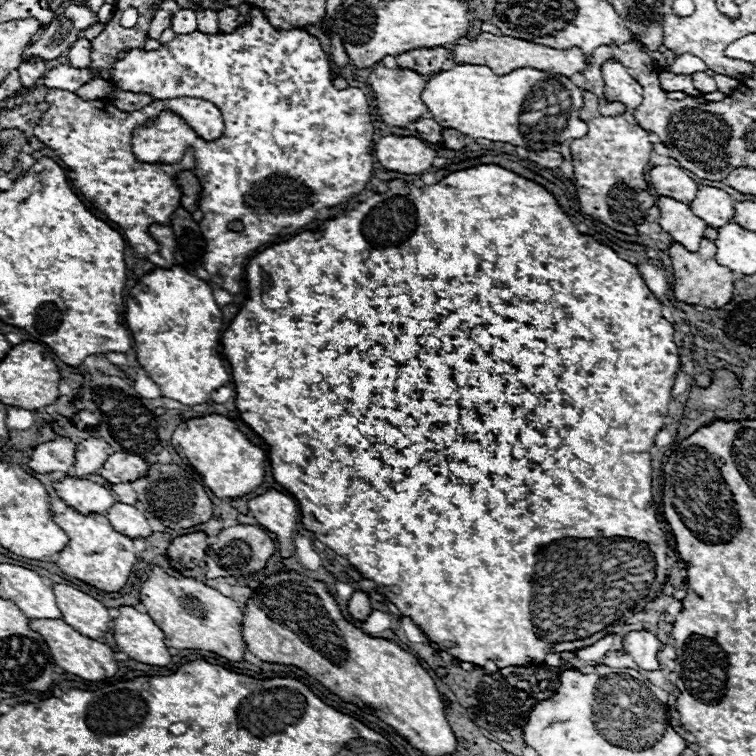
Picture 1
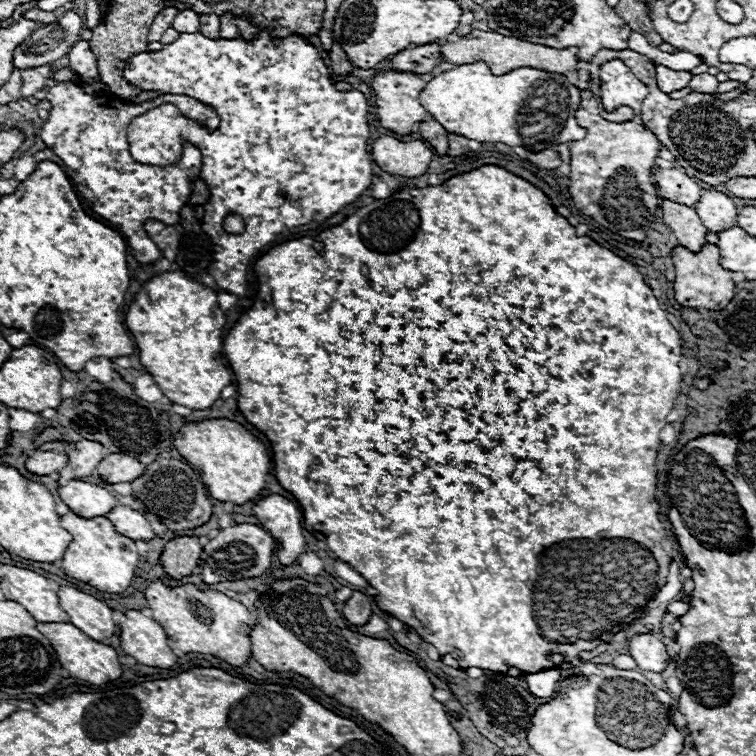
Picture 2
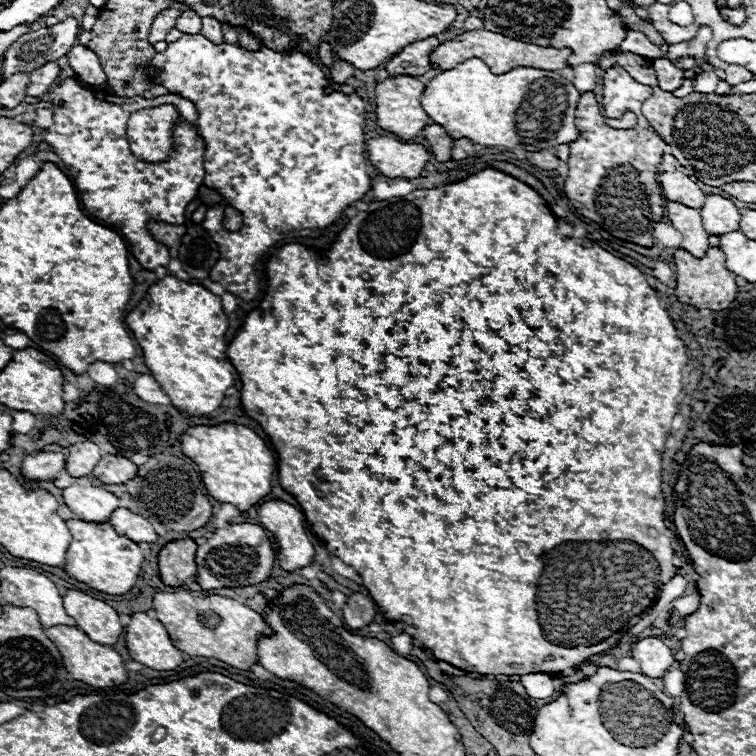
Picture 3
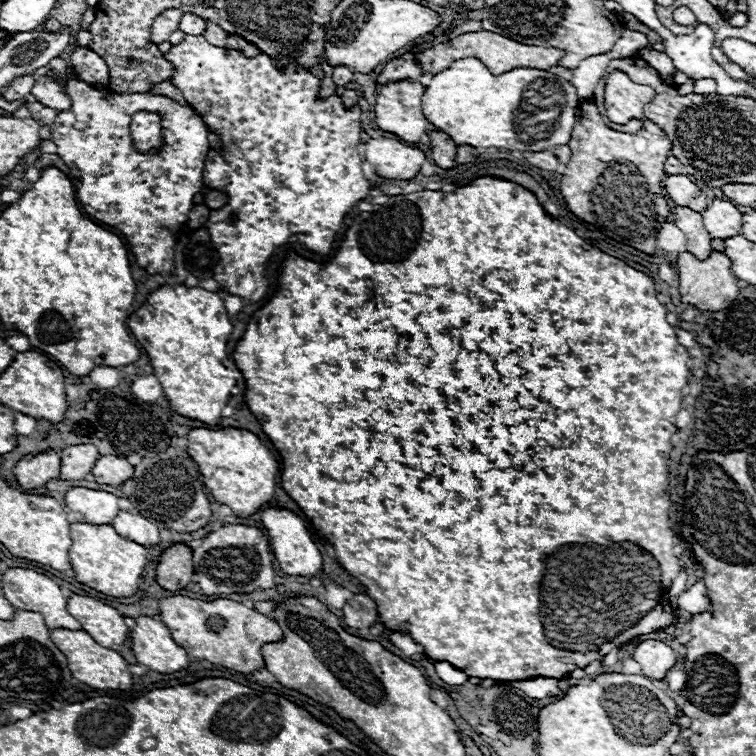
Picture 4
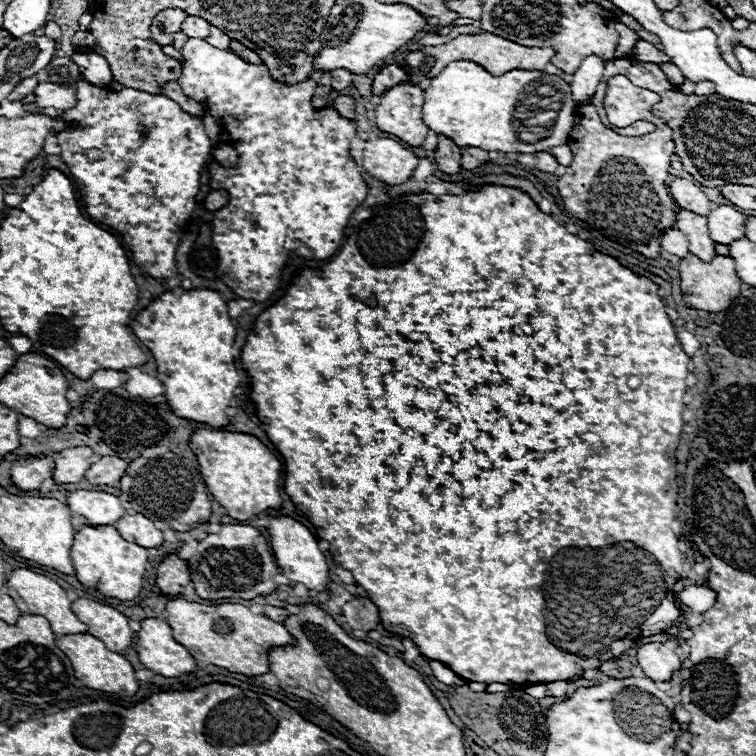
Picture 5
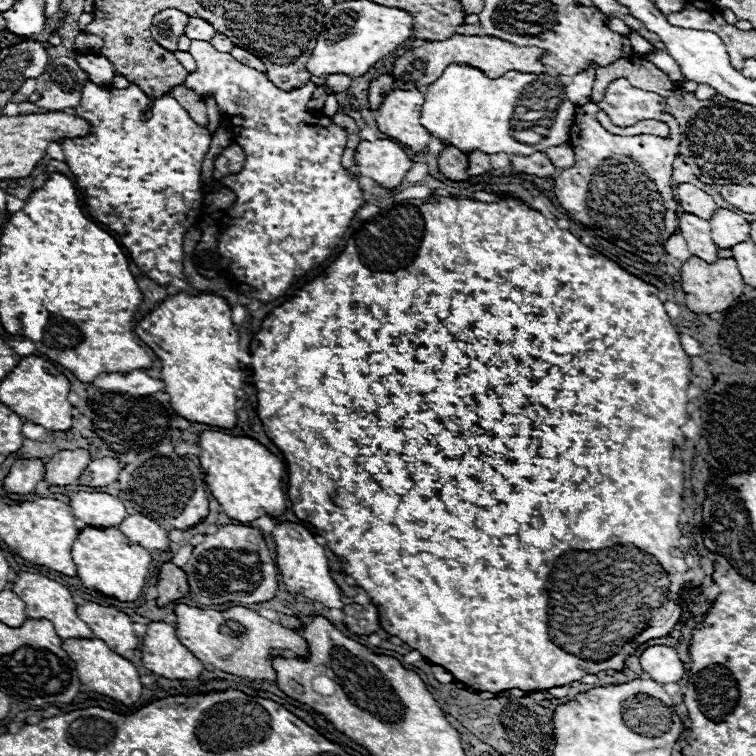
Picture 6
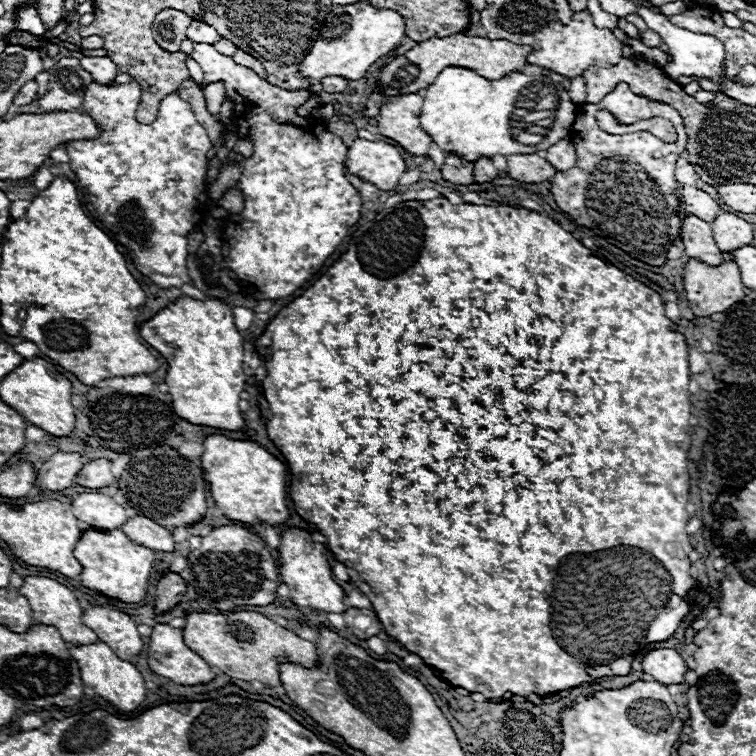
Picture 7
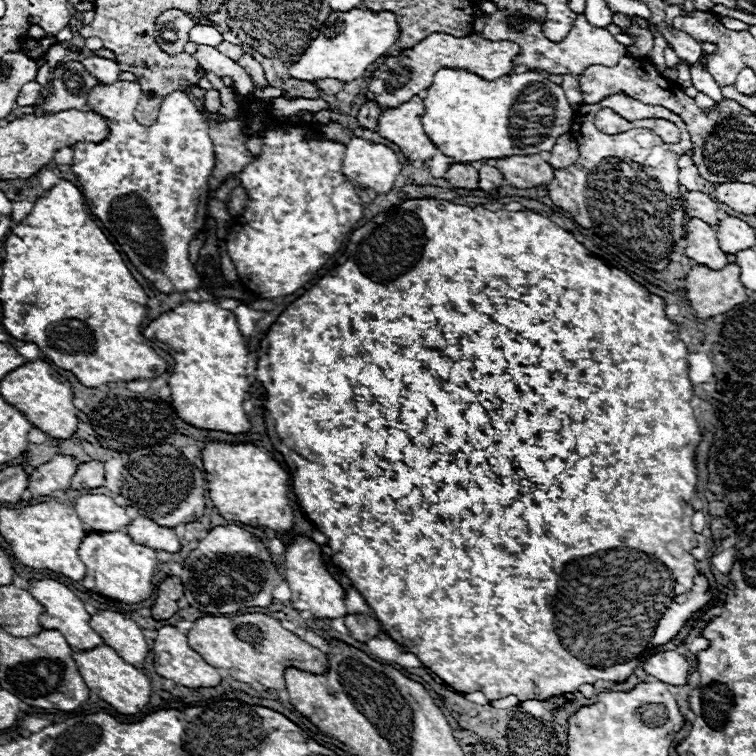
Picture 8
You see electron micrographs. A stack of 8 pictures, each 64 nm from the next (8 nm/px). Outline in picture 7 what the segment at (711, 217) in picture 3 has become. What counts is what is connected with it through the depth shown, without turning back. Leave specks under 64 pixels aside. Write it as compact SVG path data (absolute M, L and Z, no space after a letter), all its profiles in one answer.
M722 212L712 222L712 232L714 232L716 246L722 252L734 252L736 248L742 248L744 244L752 244L752 238L754 238L752 224L748 224L746 220L730 212Z

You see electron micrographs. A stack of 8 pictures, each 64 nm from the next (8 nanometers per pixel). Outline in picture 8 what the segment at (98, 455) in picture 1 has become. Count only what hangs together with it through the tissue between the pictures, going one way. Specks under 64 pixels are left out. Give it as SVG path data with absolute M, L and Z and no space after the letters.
M58 454L28 476L28 492L32 494L32 498L40 498L52 496L56 490L66 490L72 476L76 474L76 468L78 464L72 456Z

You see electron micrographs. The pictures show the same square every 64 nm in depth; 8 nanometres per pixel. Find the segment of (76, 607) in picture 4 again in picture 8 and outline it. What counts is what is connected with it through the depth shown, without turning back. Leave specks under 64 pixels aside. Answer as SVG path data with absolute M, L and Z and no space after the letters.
M100 610L98 614L92 614L90 626L104 638L104 644L112 646L124 660L128 660L128 664L136 664L136 668L144 664L150 648L142 628L132 618L110 610Z

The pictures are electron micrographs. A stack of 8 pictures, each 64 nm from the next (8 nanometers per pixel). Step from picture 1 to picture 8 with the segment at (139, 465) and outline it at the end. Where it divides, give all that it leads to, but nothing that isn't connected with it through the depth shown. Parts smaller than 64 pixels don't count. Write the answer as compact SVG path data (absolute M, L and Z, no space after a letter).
M98 460L80 464L70 482L70 488L74 488L74 490L100 488L100 486L104 486L104 464Z

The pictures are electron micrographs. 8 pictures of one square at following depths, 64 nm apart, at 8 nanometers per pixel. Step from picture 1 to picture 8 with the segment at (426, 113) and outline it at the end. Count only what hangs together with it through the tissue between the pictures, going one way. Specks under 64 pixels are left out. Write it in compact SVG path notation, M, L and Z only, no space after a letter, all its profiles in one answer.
M414 96L400 108L382 110L378 118L378 134L394 142L410 162L428 162L438 152L436 146L424 134L422 114L424 102L420 96Z

